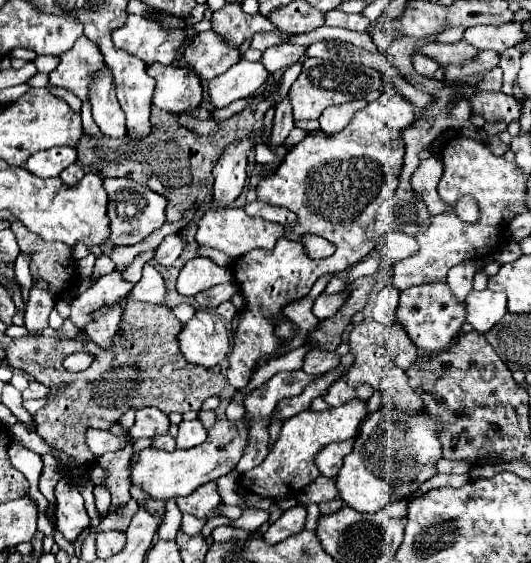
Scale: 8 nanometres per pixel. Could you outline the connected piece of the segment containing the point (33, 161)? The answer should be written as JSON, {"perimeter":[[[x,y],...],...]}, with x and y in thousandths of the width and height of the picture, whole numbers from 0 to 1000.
{"perimeter":[[[102,261],[79,272],[64,272],[49,286],[49,300],[72,314],[109,314],[124,293],[139,290],[143,265],[139,261]]]}

